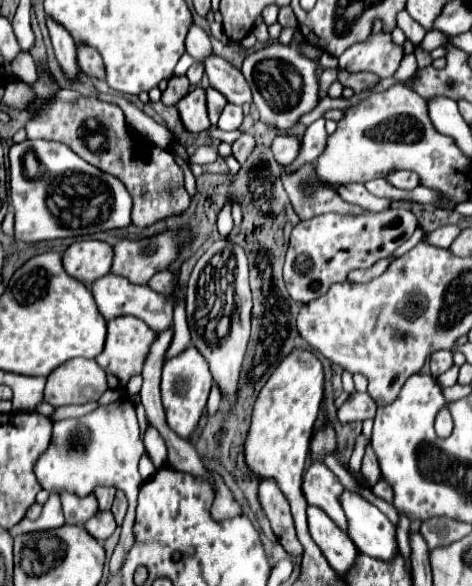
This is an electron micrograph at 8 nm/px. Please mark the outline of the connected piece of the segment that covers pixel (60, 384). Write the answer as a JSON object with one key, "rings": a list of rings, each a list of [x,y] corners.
{"rings":[[[75,358],[57,366],[47,376],[45,386],[45,402],[51,406],[67,406],[67,404],[85,404],[99,400],[107,390],[107,380],[99,364],[85,358]]]}

